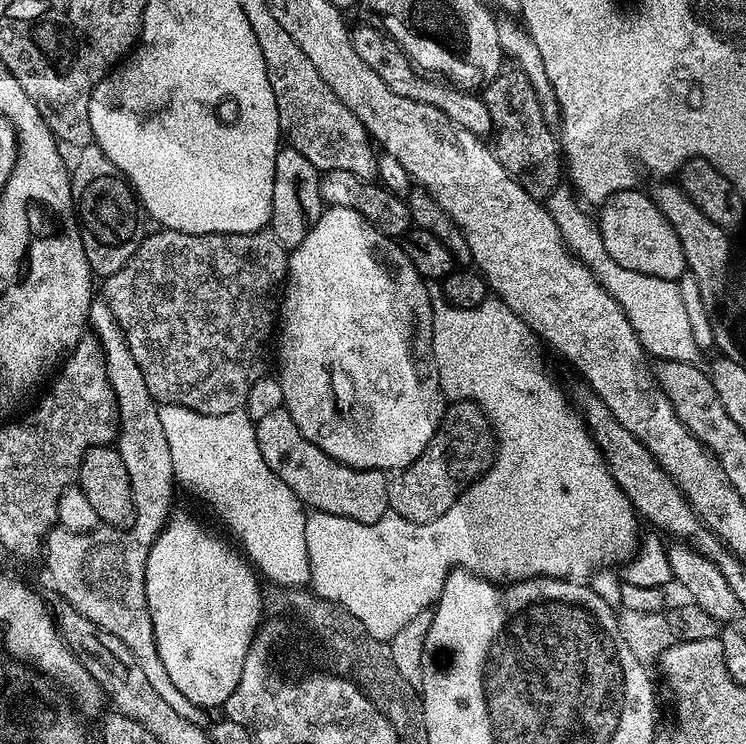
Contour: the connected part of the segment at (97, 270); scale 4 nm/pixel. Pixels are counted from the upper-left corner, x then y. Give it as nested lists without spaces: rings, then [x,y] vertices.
[[[94,142],[87,144],[86,147],[79,149],[75,156],[76,161],[73,159],[70,164],[72,202],[76,206],[82,246],[86,250],[86,262],[97,277],[107,278],[110,274],[118,274],[118,270],[122,270],[122,266],[126,266],[126,262],[138,250],[146,235],[146,213],[132,183],[125,178],[122,170],[118,170],[118,166],[114,166],[114,162],[110,162],[110,158],[106,158],[106,154],[99,146]]]

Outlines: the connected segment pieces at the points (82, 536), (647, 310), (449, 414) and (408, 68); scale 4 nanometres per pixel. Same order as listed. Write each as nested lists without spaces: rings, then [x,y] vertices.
[[[102,298],[93,299],[88,310],[88,324],[100,351],[104,353],[108,384],[116,398],[118,451],[132,479],[136,515],[127,530],[111,526],[97,526],[91,532],[71,532],[69,528],[59,526],[53,528],[46,537],[48,576],[56,587],[55,595],[59,599],[65,600],[78,610],[78,614],[90,618],[90,622],[102,626],[102,630],[114,634],[114,638],[122,638],[122,642],[130,646],[130,654],[138,658],[150,686],[154,686],[157,694],[162,694],[166,706],[182,714],[182,718],[191,724],[204,726],[209,723],[209,709],[190,702],[190,698],[186,698],[186,694],[181,694],[175,689],[174,682],[170,682],[166,666],[162,666],[162,658],[158,658],[154,626],[146,606],[146,558],[150,554],[150,546],[170,519],[172,499],[178,489],[174,462],[170,462],[170,445],[166,443],[166,434],[162,431],[162,418],[158,418],[157,402],[150,390],[146,390],[146,378],[142,378],[142,370],[138,370],[134,354],[130,354],[126,338],[110,306]]]
[[[561,186],[548,196],[546,201],[548,212],[559,226],[564,242],[573,255],[591,270],[600,284],[622,306],[627,320],[638,334],[645,353],[659,361],[697,363],[700,350],[711,349],[715,345],[709,312],[698,293],[697,280],[689,272],[681,275],[677,282],[654,278],[653,275],[641,274],[619,266],[606,251],[599,225],[593,219],[590,220],[566,188]]]
[[[453,400],[444,409],[444,417],[438,426],[438,430],[434,434],[434,438],[426,446],[426,450],[422,450],[422,454],[414,462],[410,462],[410,466],[399,469],[388,481],[388,506],[395,515],[413,520],[416,524],[431,524],[434,518],[438,518],[442,514],[446,514],[446,510],[450,510],[450,506],[454,506],[454,502],[458,499],[461,492],[472,483],[473,480],[479,480],[492,464],[496,461],[496,433],[492,431],[492,424],[486,418],[486,414],[474,402],[469,400]]]
[[[360,22],[357,28],[351,29],[351,33],[352,45],[358,53],[358,58],[362,58],[362,62],[366,62],[366,66],[370,66],[370,70],[374,70],[374,74],[378,74],[378,78],[382,78],[382,82],[386,82],[386,86],[394,90],[394,94],[402,94],[402,98],[426,102],[426,106],[442,110],[442,114],[446,114],[454,122],[458,122],[458,126],[470,130],[478,137],[487,137],[492,132],[490,110],[475,91],[465,90],[451,82],[441,82],[439,79],[421,74],[404,53],[404,49],[375,23]]]

